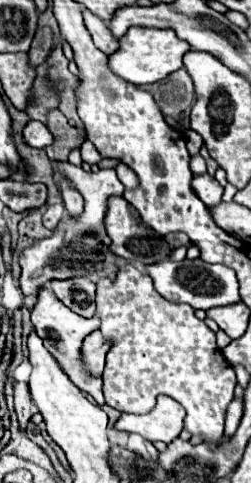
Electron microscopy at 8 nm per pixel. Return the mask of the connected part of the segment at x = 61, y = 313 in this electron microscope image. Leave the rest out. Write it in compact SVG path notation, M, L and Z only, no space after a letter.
M42 287L42 291L38 291L38 301L36 301L34 309L32 309L32 323L34 323L36 333L44 339L46 349L56 357L56 361L68 373L68 377L72 379L72 383L76 387L80 387L84 393L92 395L98 405L104 405L102 379L100 377L92 377L88 371L84 371L84 367L80 363L80 345L82 345L82 339L88 333L92 333L94 329L100 327L101 321L99 317L95 315L92 319L82 319L80 315L74 315L74 311L70 311L48 287Z

